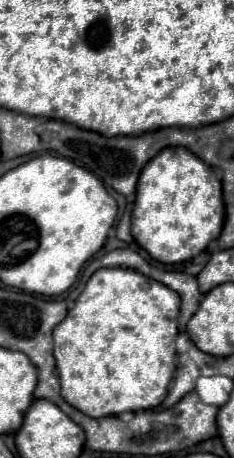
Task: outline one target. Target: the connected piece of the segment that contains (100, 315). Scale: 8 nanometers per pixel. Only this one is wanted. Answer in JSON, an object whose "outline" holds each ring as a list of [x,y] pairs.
{"outline":[[[130,268],[96,270],[86,282],[74,308],[54,328],[54,358],[62,398],[92,418],[156,408],[166,398],[168,384],[176,370],[174,340],[178,336],[178,308],[180,296],[174,290],[142,276],[140,272]]]}

